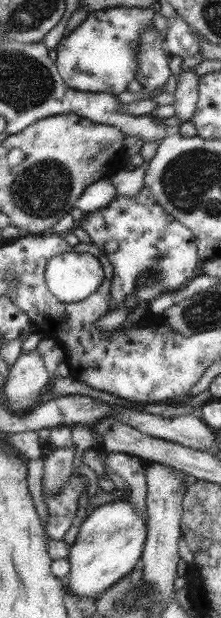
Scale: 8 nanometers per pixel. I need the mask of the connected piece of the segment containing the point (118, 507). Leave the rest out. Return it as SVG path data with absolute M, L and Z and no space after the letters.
M119 496L119 502L109 502L93 508L81 524L75 544L69 548L67 560L71 564L71 570L67 578L63 578L67 590L73 596L97 600L101 592L113 588L117 580L129 576L129 572L133 572L133 568L139 566L139 560L145 552L145 522L147 516L141 516L135 510L135 506L127 500L127 496Z

